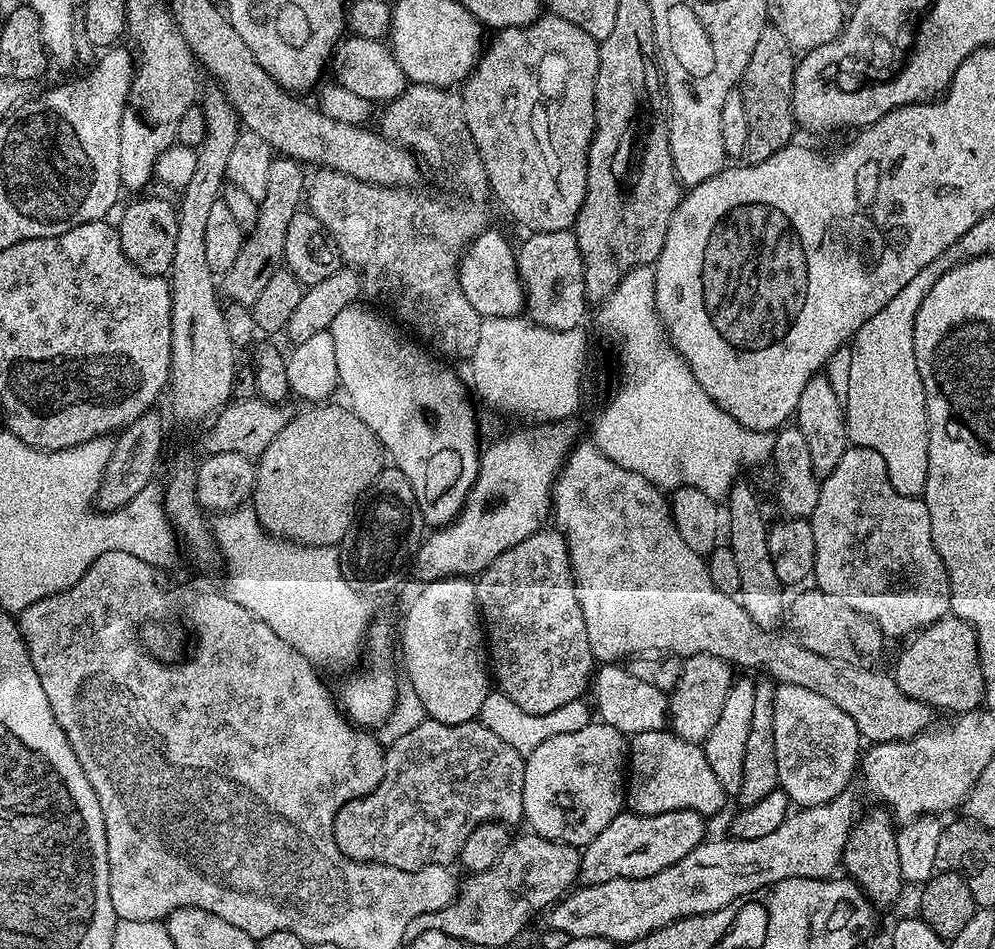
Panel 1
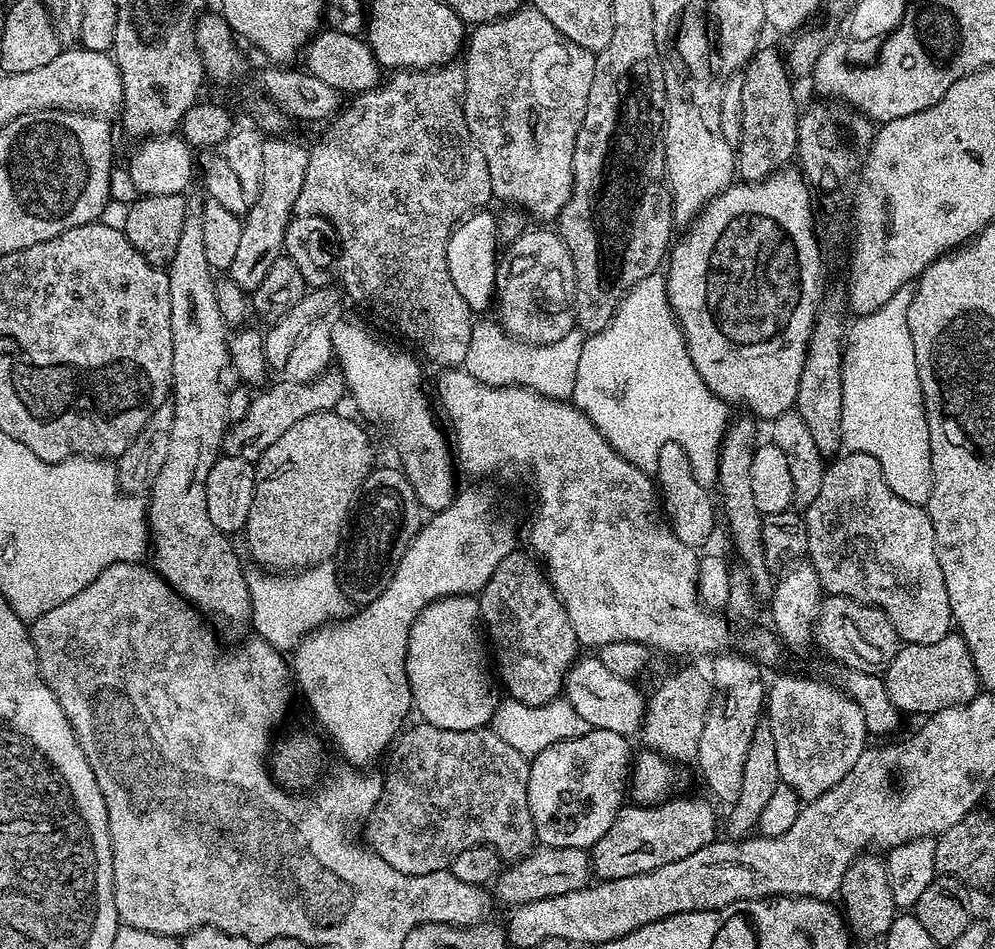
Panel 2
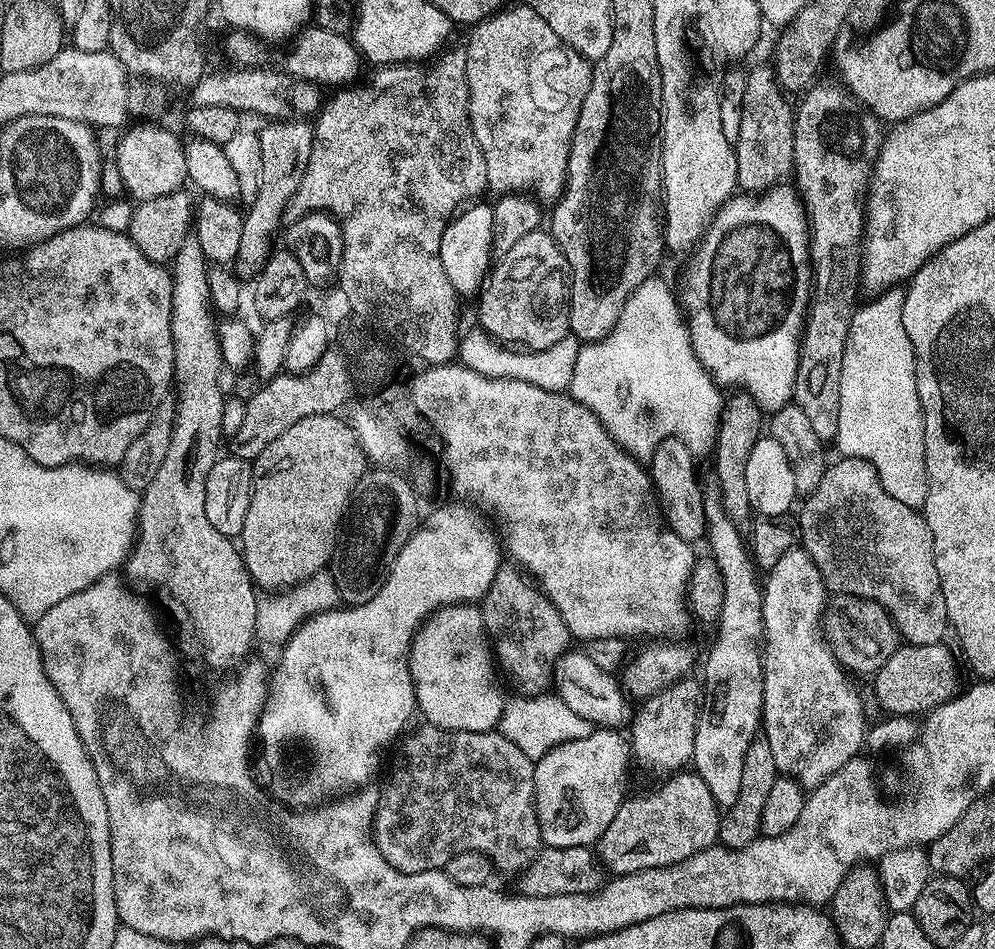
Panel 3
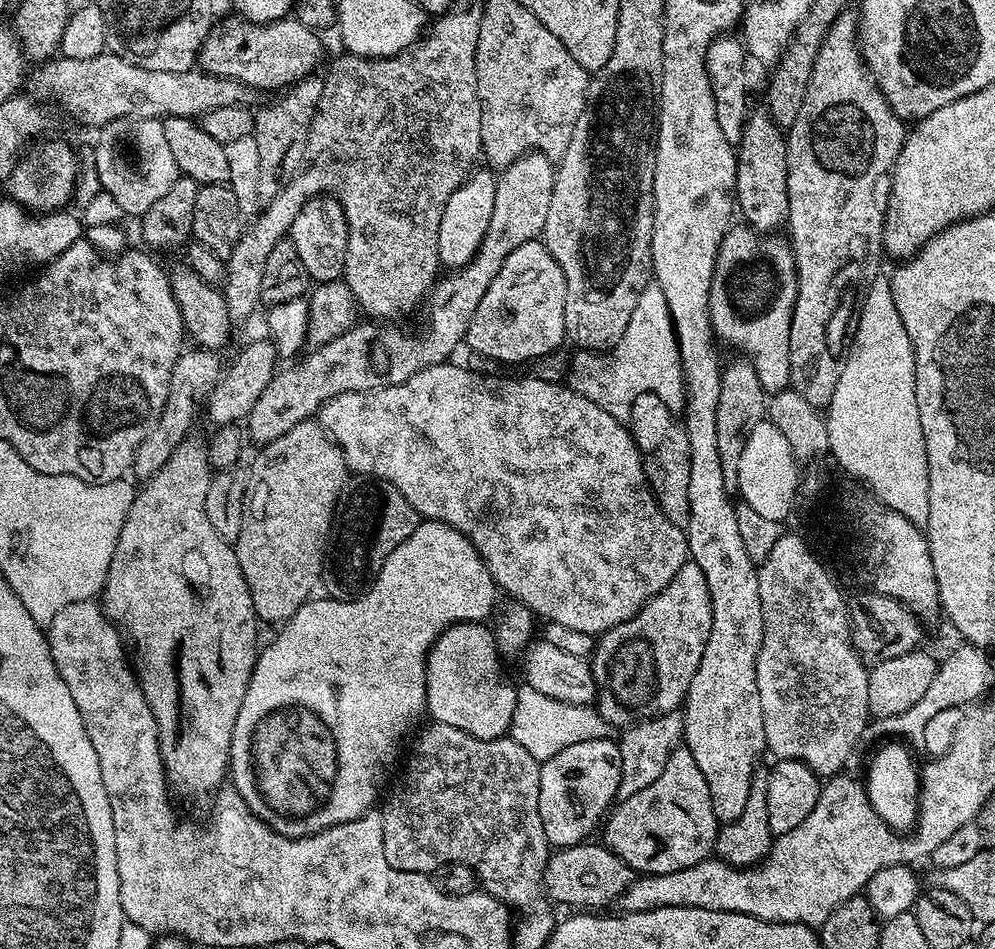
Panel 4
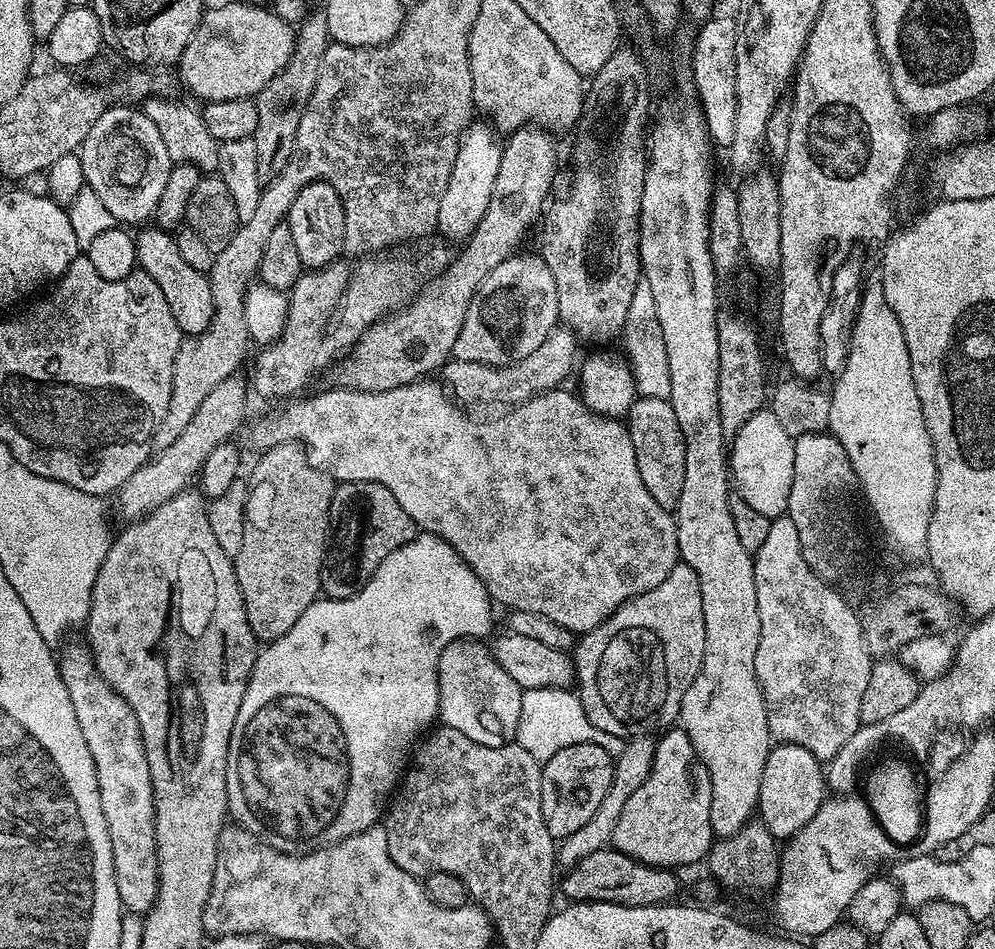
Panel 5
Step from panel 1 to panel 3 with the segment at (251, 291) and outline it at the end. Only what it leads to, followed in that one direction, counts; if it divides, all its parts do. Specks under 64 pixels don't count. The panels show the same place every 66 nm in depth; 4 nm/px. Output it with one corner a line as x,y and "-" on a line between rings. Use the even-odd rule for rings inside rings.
307,119
273,120
265,125
265,128
259,129
262,142
262,182
258,182
258,198
254,198
254,202
247,205
243,213
242,238
234,261
235,271
244,278
255,277
271,255
269,239
279,227
281,229
286,202
294,198
294,190
298,190
298,182
302,182
306,174
312,149
314,128

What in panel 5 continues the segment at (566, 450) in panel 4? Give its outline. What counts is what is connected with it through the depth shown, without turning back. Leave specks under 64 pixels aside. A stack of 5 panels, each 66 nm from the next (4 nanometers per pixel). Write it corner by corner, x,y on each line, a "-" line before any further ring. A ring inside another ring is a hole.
425,378
414,384
381,392
359,392
353,388
332,386
329,392
322,392
310,400
297,399
289,403
292,405
285,412
258,421
252,428
252,444
260,448
259,450
267,450
276,444
295,442
303,447
308,462
315,468
324,469
333,481
357,480
378,482
386,486
386,490
390,490
390,494
398,498
398,506
402,506
402,510
410,514
417,529
423,530
430,536
440,536
468,563
470,570
478,574
482,586
486,586
489,596
497,605
505,604
508,610
533,611
534,614
544,615
558,626
565,627
575,634
594,630
628,600
635,600
643,592
654,590
654,586
658,586
658,582
664,581
666,574
674,570
674,566
680,560
676,517
669,509
658,506
650,490
646,490
646,482
642,482
642,474
638,474
638,462
634,458
634,442
630,442
627,427
619,419
599,416
597,412
591,412
579,395
572,393
571,396
570,393
564,392
565,390
553,390
539,392
537,396
517,403
513,407
516,409
497,428
488,428
485,432
480,432
479,426
470,417
463,416
459,412
461,409
453,403
449,393
439,383
436,385
431,384
432,382
431,379

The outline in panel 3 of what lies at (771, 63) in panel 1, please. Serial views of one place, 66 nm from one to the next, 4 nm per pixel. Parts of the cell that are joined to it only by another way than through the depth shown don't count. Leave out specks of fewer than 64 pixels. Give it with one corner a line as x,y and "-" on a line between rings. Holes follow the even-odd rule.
756,68
746,76
742,94
742,123
738,126
736,149
736,182
744,194
764,194
783,185
793,171
794,110
788,106
785,93
773,77
773,69

